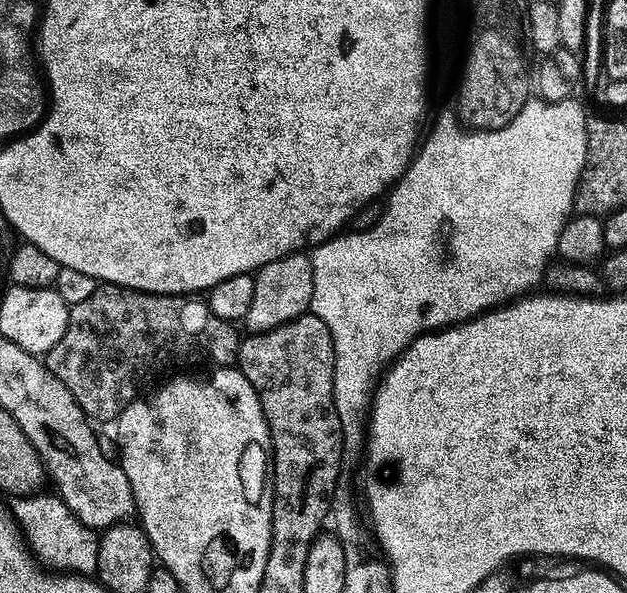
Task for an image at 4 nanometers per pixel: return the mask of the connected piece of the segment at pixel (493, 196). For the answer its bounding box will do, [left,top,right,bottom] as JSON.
[309,97,589,451]

